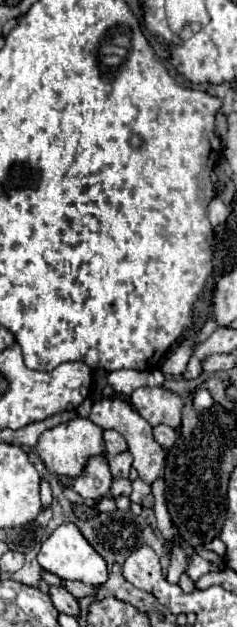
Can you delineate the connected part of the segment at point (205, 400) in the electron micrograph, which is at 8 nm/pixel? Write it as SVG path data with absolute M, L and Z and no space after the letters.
M196 390L196 394L194 394L194 408L196 410L206 410L206 408L210 408L212 406L212 396L210 396L210 392L208 390Z

